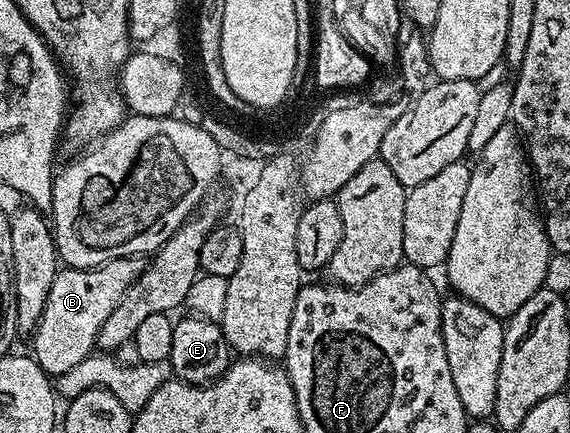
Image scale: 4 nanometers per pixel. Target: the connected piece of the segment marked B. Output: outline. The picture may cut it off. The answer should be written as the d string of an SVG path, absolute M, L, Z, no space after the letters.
M129 255L128 257L116 257L98 267L66 267L59 270L52 281L52 289L48 289L44 313L38 319L38 324L32 332L32 338L34 338L32 358L45 369L47 375L57 377L68 373L68 369L80 365L80 361L84 361L92 354L104 321L108 321L112 309L116 309L116 305L120 305L120 297L124 297L124 293L128 293L128 289L141 277L146 265L147 260L143 256Z

